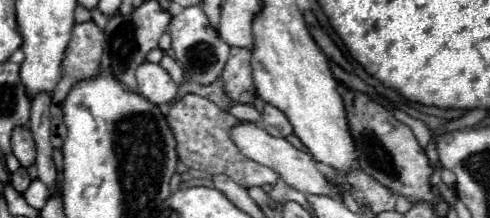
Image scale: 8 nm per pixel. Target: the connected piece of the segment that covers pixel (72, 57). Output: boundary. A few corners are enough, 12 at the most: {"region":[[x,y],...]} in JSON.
{"region":[[76,23],[62,59],[52,105],[62,107],[70,87],[94,77],[104,31]]}

